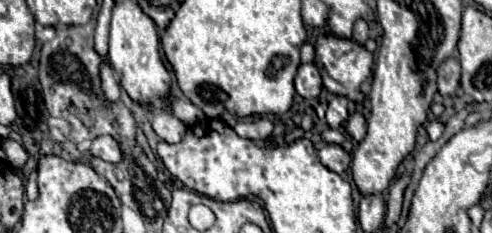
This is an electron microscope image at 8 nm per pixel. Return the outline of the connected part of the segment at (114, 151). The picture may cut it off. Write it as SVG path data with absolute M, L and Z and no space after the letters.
M96 137L92 141L92 147L90 147L90 153L104 159L104 161L110 161L110 163L118 163L120 157L122 157L122 151L118 147L118 143L112 139L112 137Z

